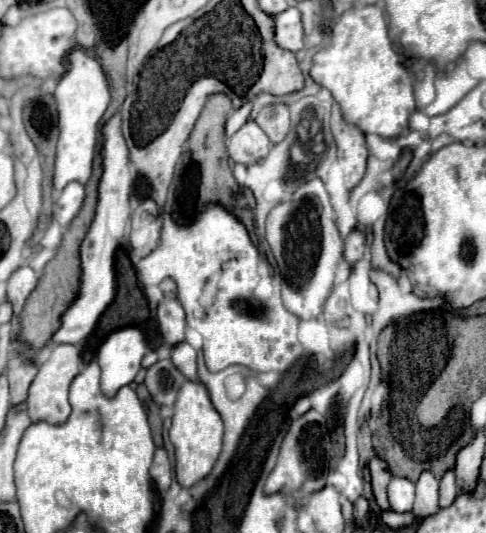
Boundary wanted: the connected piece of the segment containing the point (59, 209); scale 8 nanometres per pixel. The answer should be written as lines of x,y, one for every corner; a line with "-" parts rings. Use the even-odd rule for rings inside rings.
78,183
66,185
66,189
58,195
54,203
54,211
52,211
54,221
58,221
62,227
70,225
70,221
78,215
82,201
84,201
84,185

